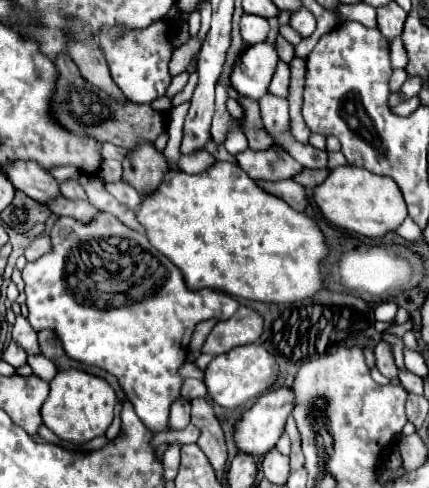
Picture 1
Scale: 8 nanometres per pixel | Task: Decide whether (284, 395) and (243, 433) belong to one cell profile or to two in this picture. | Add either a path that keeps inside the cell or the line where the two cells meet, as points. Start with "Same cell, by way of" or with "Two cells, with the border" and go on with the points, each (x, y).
Same cell, by way of (262, 407)

